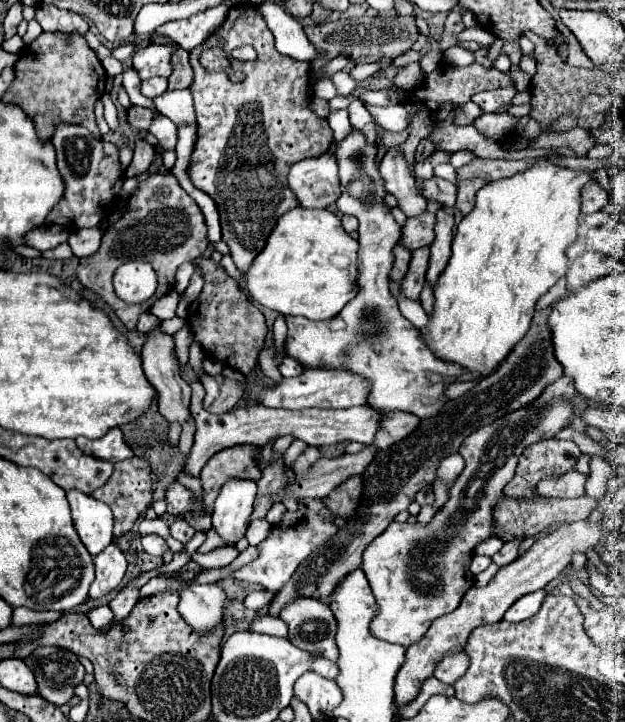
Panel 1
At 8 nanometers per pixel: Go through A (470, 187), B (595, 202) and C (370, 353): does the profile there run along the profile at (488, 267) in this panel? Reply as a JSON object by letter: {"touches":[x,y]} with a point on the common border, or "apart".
{"A":{"touches":[475,199]},"B":{"touches":[579,196]},"C":{"touches":[439,358]}}

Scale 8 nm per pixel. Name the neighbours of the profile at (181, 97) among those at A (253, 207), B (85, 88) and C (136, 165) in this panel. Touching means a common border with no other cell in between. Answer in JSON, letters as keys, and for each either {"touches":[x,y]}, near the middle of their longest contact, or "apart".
{"A":{"touches":[193,106]},"B":"apart","C":"apart"}

